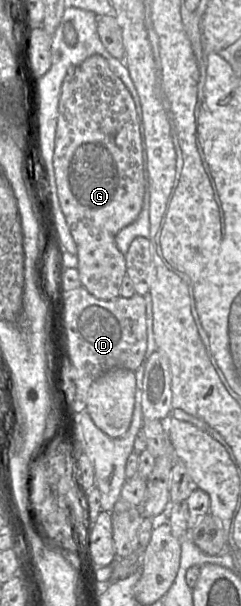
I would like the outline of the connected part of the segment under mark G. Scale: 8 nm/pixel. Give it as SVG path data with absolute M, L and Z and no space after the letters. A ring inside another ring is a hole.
M92 55L70 72L63 81L58 109L58 122L55 136L55 146L52 158L56 196L65 216L66 223L77 247L77 270L81 286L83 286L94 297L103 300L110 300L119 297L120 285L126 276L126 263L124 255L119 251L115 243L116 234L124 227L132 224L139 217L144 204L147 191L145 154L141 125L141 107L137 97L132 100L132 93L123 84L118 76L111 70L107 60L100 55Z

